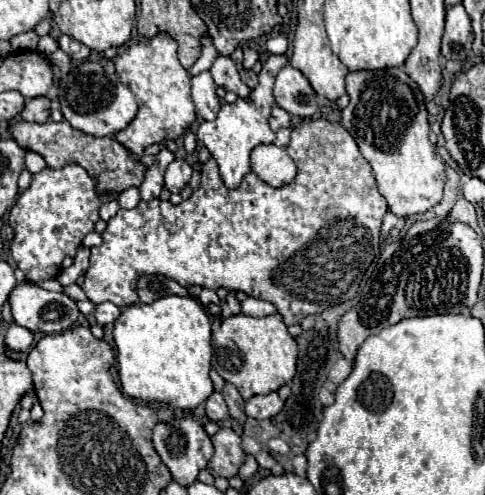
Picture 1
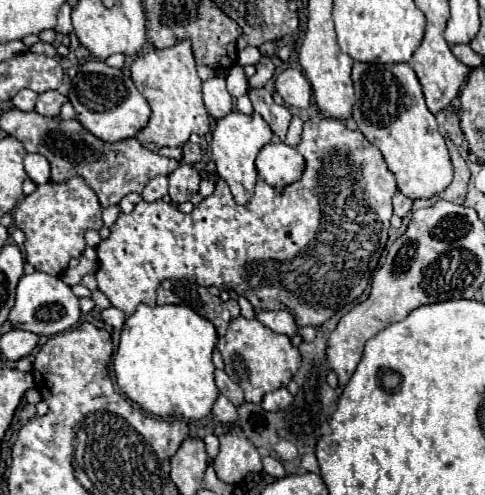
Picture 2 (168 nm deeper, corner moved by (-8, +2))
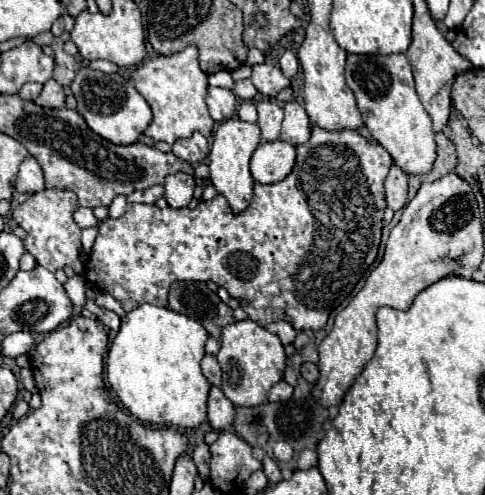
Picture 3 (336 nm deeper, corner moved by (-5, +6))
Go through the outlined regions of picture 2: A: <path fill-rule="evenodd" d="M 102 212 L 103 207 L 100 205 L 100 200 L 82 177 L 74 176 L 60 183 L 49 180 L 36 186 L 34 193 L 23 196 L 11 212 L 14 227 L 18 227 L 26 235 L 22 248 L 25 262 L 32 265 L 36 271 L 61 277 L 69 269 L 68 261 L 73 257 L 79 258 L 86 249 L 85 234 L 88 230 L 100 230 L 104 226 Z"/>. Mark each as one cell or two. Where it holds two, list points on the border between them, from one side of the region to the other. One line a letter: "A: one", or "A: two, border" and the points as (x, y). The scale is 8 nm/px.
A: one

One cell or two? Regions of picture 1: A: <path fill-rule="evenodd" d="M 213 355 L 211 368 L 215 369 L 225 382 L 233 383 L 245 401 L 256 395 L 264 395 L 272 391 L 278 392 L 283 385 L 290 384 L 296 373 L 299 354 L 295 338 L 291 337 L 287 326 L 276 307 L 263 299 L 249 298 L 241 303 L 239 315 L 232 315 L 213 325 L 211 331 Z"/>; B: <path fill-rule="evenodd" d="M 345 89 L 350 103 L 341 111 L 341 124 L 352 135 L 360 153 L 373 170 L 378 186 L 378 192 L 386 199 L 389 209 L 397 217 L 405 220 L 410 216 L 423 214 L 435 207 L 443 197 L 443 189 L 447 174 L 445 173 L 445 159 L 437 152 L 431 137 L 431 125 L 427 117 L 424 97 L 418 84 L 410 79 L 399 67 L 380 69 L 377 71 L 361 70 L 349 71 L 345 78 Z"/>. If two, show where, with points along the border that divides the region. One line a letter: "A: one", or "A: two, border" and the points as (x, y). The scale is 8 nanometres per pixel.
A: two, border (241, 311), (243, 314), (257, 317), (276, 313)
B: one

